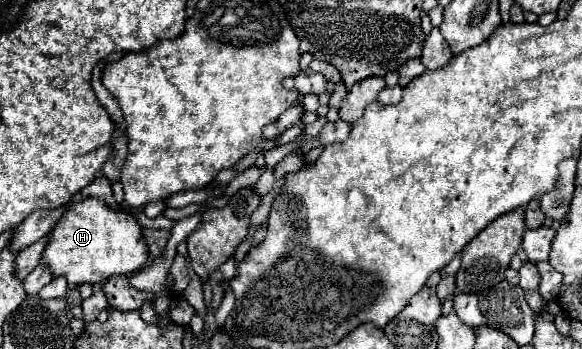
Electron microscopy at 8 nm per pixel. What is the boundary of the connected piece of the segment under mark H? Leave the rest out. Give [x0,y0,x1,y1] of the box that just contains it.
[43,199,149,285]

